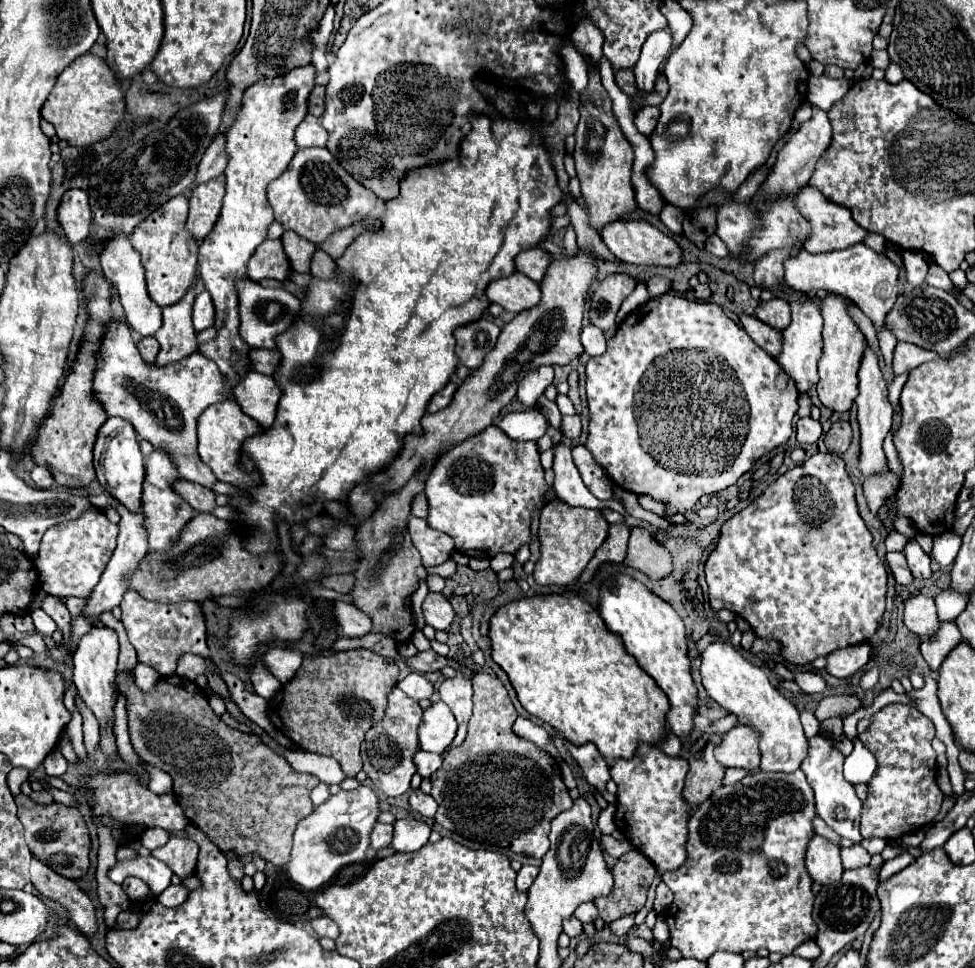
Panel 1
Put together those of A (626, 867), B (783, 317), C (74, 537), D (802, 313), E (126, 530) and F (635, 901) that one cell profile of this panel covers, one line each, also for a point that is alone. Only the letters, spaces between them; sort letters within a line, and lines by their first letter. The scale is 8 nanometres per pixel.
A F
B
C
D
E

